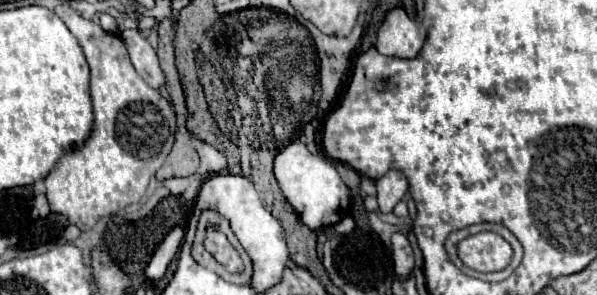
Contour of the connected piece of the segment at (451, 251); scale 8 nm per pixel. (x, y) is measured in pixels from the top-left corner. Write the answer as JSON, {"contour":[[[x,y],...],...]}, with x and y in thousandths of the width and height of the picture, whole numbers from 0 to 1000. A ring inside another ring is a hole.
{"contour":[[[764,780],[764,786],[757,786],[750,807],[747,807],[747,827],[744,827],[744,841],[747,841],[747,854],[750,854],[750,868],[754,868],[754,881],[774,915],[774,888],[767,881],[767,868],[764,868],[764,820],[771,814],[771,786]]]}

